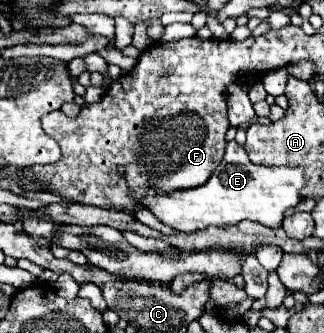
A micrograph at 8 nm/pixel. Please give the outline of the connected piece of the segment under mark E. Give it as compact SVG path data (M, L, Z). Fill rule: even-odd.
M235 140L227 144L225 150L225 158L223 162L217 166L217 170L213 172L213 176L197 188L187 188L187 190L173 190L169 194L157 192L155 188L147 190L147 196L143 200L143 206L147 210L151 210L155 214L155 218L179 232L195 232L201 228L207 228L209 224L213 226L231 226L231 224L239 224L241 220L253 220L253 222L261 222L269 228L279 228L283 222L283 212L285 208L293 208L301 202L301 188L305 186L305 178L303 178L303 170L301 168L287 168L287 166L257 166L249 160L247 152L243 146L239 146Z

